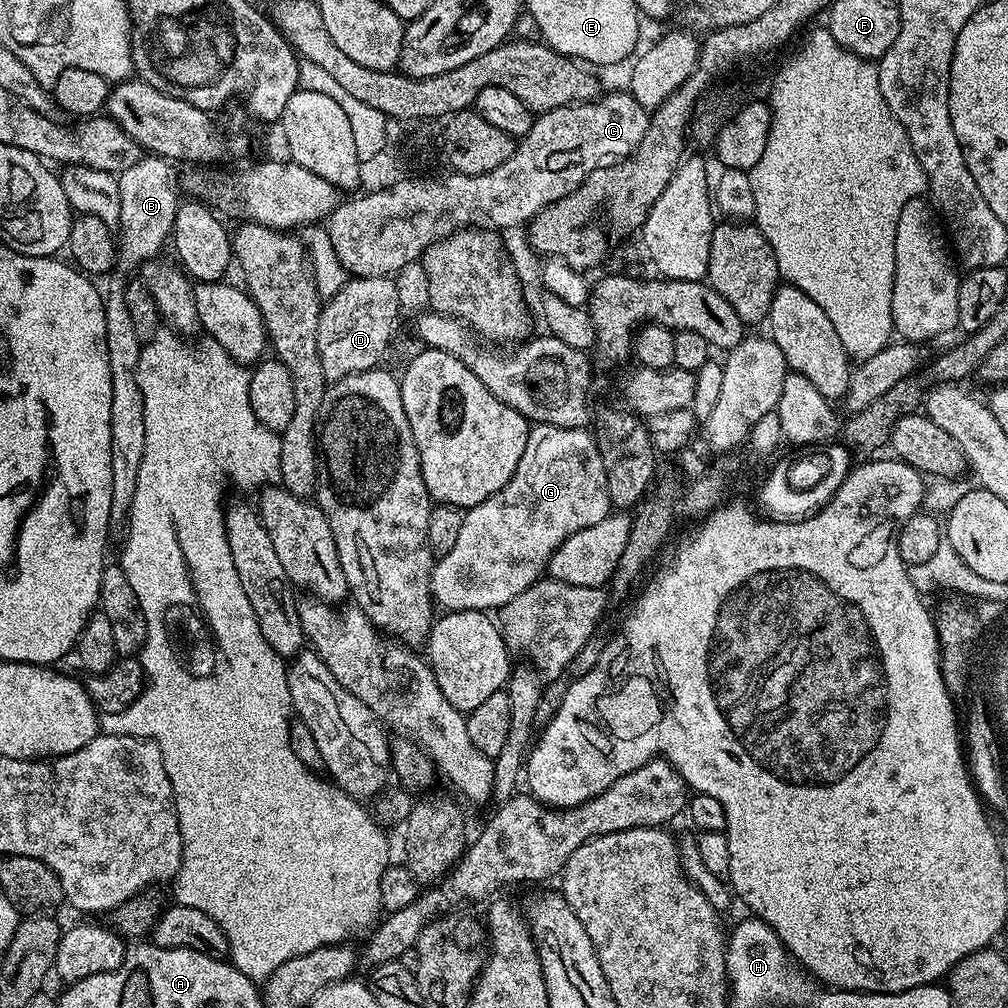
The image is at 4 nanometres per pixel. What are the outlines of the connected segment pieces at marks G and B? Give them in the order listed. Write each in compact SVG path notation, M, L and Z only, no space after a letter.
M537 424L529 431L526 450L522 450L522 458L518 462L510 482L506 482L506 486L502 486L502 490L498 490L498 494L486 498L486 502L465 511L462 530L458 534L456 545L450 549L450 554L439 557L433 563L432 599L439 607L441 604L441 609L450 612L460 612L463 608L466 610L478 610L479 612L505 608L514 598L518 598L518 594L522 594L522 590L526 590L535 580L539 580L545 575L554 550L558 550L558 546L562 546L562 542L566 542L566 538L570 538L570 534L574 534L578 530L586 530L586 526L594 526L594 522L602 522L602 518L609 516L612 511L613 506L610 502L608 483L606 482L606 470L602 462L602 454L596 445L595 435L591 431L582 428L563 428L562 426Z
M145 155L134 166L130 166L118 176L118 198L122 198L122 214L118 229L118 268L119 271L135 273L140 265L148 260L157 259L161 255L164 244L169 243L174 214L180 208L181 201L176 200L176 188L172 183L177 183L178 176L172 173L173 165L162 156Z

